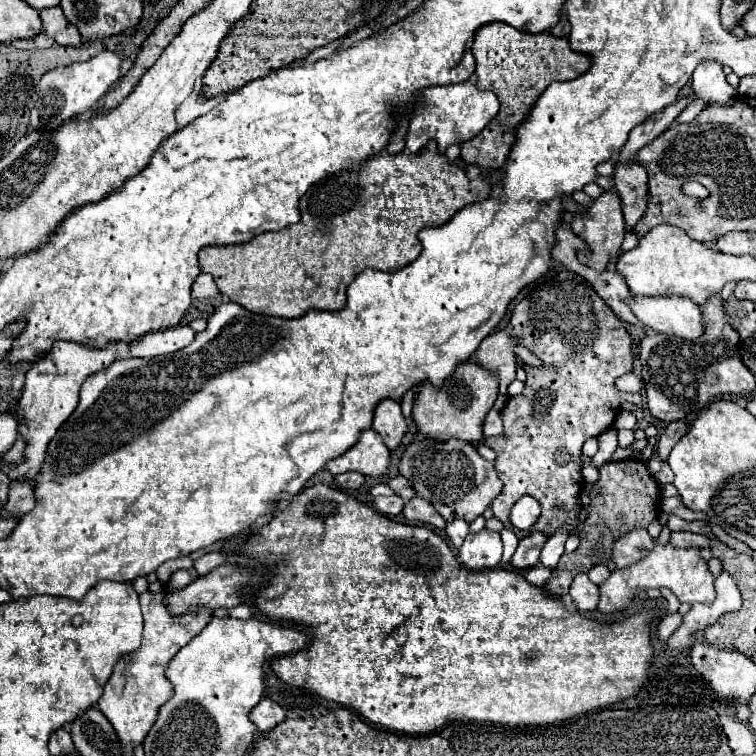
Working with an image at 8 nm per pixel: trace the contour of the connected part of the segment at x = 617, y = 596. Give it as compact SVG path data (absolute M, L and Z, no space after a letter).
M654 541L654 551L650 551L650 555L642 557L638 563L632 563L630 567L614 569L610 573L610 577L604 583L600 583L598 609L602 613L626 609L630 605L630 601L634 599L634 593L638 589L650 589L650 587L668 587L680 599L680 603L690 603L690 605L710 603L716 597L714 575L710 573L700 551L702 549L698 549L698 547L680 549L680 547L674 547L670 543L662 545L662 543Z

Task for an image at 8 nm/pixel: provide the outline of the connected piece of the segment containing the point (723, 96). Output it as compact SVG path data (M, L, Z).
M700 63L692 77L694 99L702 99L706 105L728 105L734 101L738 91L728 85L722 65L718 63Z

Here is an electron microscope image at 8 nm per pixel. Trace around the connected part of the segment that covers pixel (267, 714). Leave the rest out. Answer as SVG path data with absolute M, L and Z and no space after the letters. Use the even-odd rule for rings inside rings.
M264 697L264 699L252 709L250 719L252 719L254 725L258 727L258 731L266 733L266 731L274 729L278 723L282 723L282 721L286 719L286 711L284 711L278 703L274 703L272 699Z

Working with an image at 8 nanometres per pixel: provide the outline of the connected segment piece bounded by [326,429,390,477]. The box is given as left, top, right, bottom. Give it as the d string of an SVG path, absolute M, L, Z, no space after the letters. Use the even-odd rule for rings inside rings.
M366 429L360 433L360 439L340 457L330 459L326 467L330 473L346 473L346 471L358 471L362 475L380 477L388 469L390 463L390 451L384 445L382 437L374 429Z

